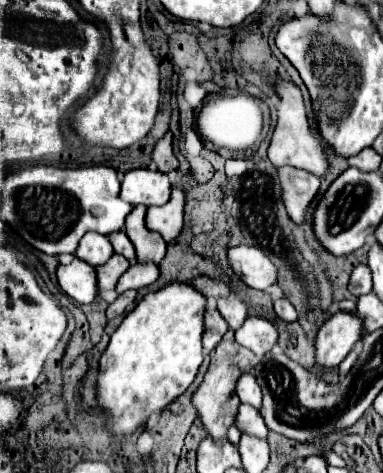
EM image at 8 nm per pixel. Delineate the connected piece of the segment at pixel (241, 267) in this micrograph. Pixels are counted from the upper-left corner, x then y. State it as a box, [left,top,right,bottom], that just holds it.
[226,246,276,290]

